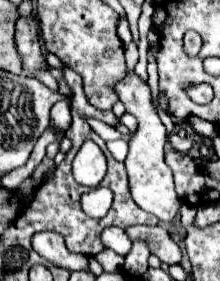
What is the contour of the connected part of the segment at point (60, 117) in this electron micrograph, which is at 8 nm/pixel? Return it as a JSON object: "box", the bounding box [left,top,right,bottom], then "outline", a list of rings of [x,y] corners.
{"box":[50,100,72,133],"outline":[[[60,100],[52,106],[50,112],[50,124],[52,130],[56,132],[65,133],[70,127],[70,120],[72,120],[72,114],[70,114],[70,104],[66,100]]]}

